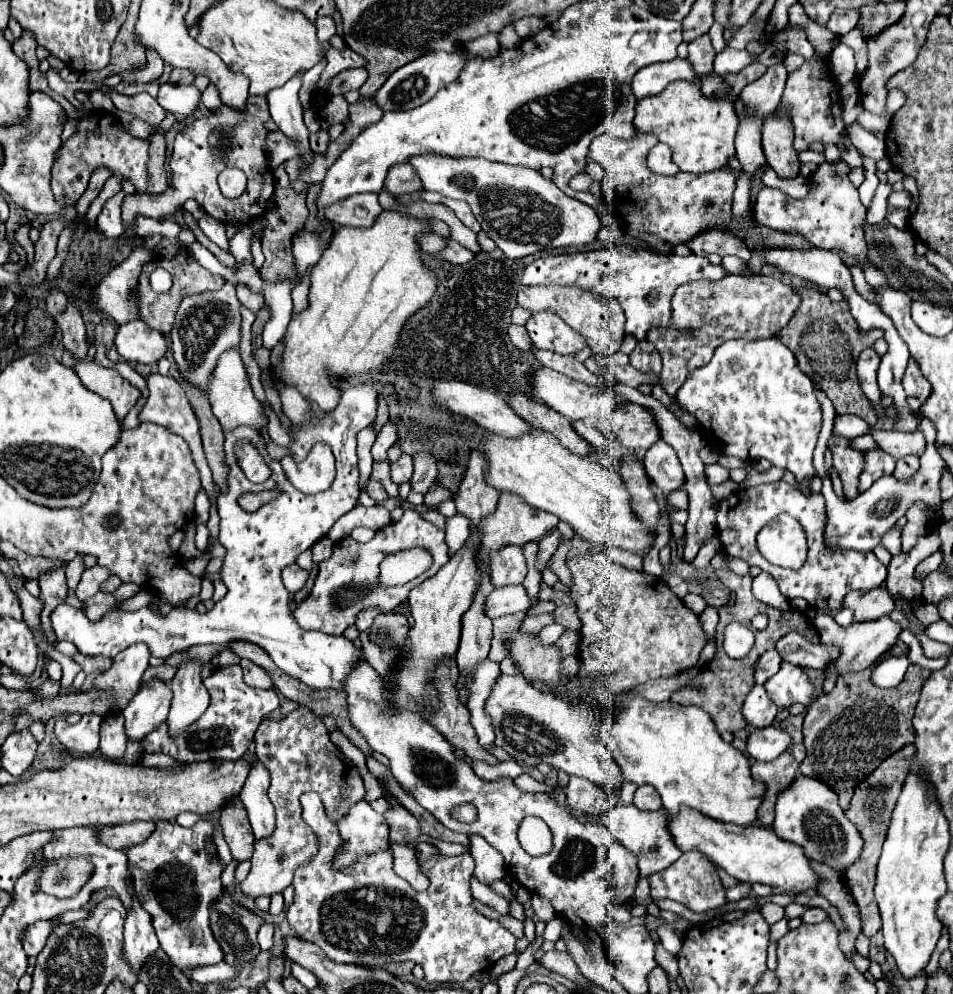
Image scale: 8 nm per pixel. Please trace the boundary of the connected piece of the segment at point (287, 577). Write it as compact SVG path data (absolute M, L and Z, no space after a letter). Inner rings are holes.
M296 563L294 565L290 565L290 567L286 567L284 571L282 571L282 581L284 581L284 587L288 589L288 593L296 593L296 591L300 591L302 589L302 585L306 583L306 579L308 579L308 571L304 571L304 569L300 569Z

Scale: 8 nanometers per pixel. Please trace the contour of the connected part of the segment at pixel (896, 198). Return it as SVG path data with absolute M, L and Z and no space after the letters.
M892 191L892 195L888 197L888 203L894 207L909 209L912 197L908 191Z

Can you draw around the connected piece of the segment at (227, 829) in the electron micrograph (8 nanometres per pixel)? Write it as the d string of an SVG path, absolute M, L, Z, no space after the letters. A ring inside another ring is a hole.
M240 799L230 801L220 811L220 825L234 861L238 863L248 861L254 853L254 835L246 817L246 809L242 809Z

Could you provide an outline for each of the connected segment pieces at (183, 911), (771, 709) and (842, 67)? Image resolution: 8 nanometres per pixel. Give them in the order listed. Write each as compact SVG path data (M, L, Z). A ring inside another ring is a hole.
M160 821L148 841L128 849L128 869L136 895L152 917L160 947L180 969L214 965L224 959L210 931L210 905L222 895L222 863L218 855L206 851L208 841L214 841L210 821L198 821L188 829Z
M754 685L744 703L744 717L752 727L768 727L776 717L778 707L770 701L764 685Z
M838 43L836 49L830 53L830 71L832 71L834 79L836 79L840 85L852 81L854 75L856 75L854 67L856 67L854 51L852 51L848 45Z

